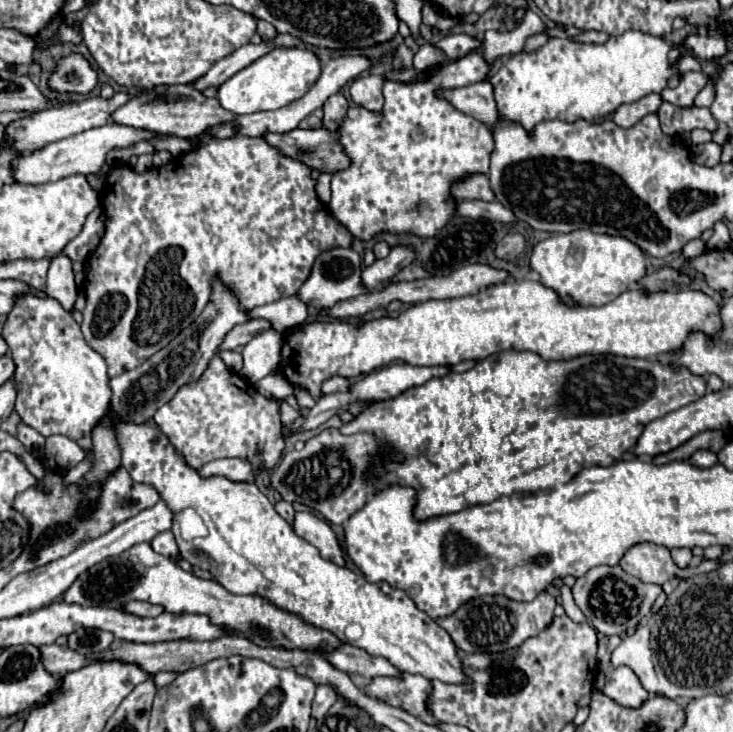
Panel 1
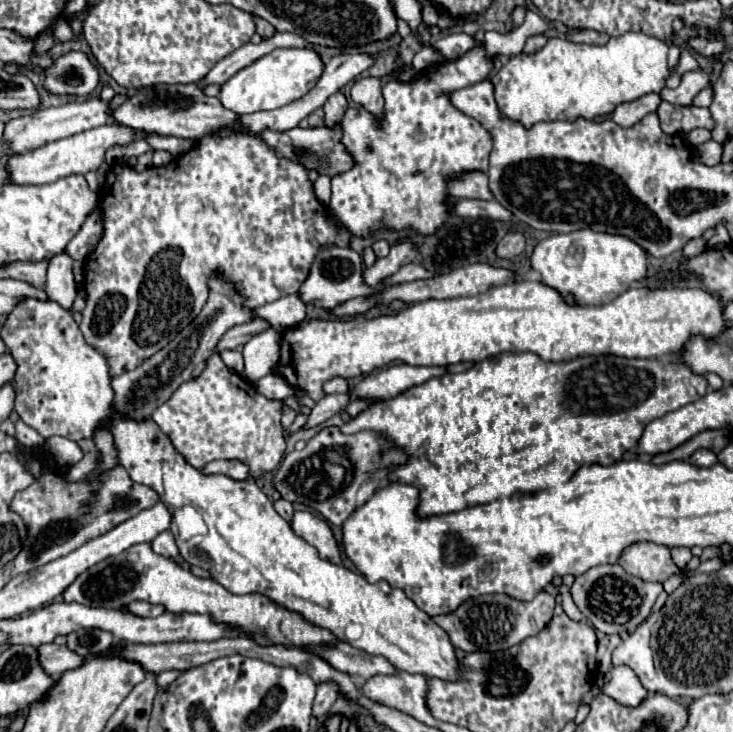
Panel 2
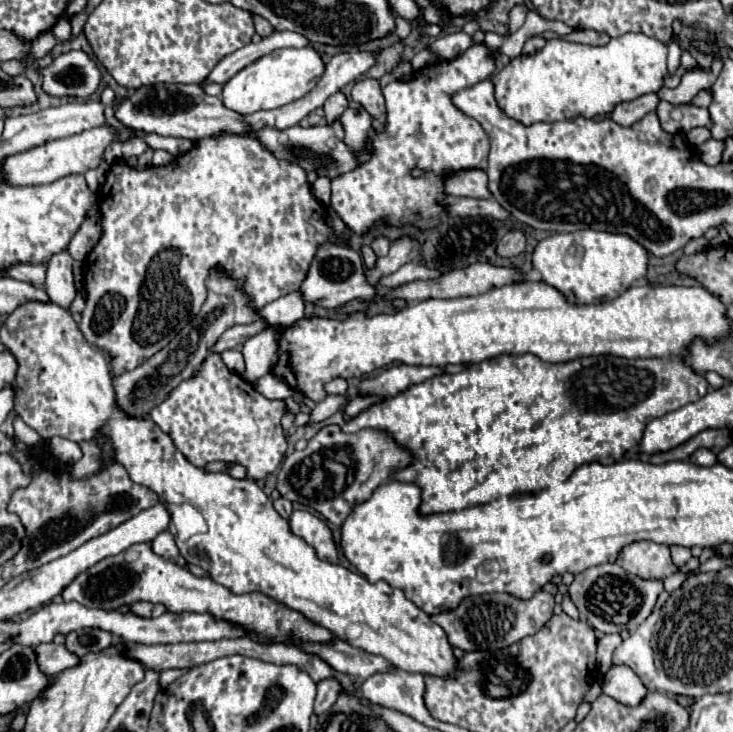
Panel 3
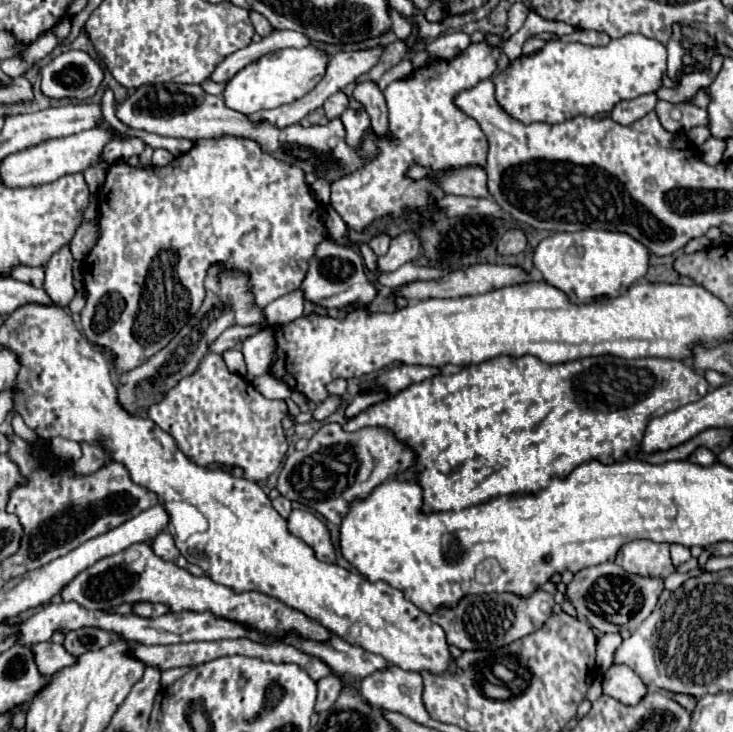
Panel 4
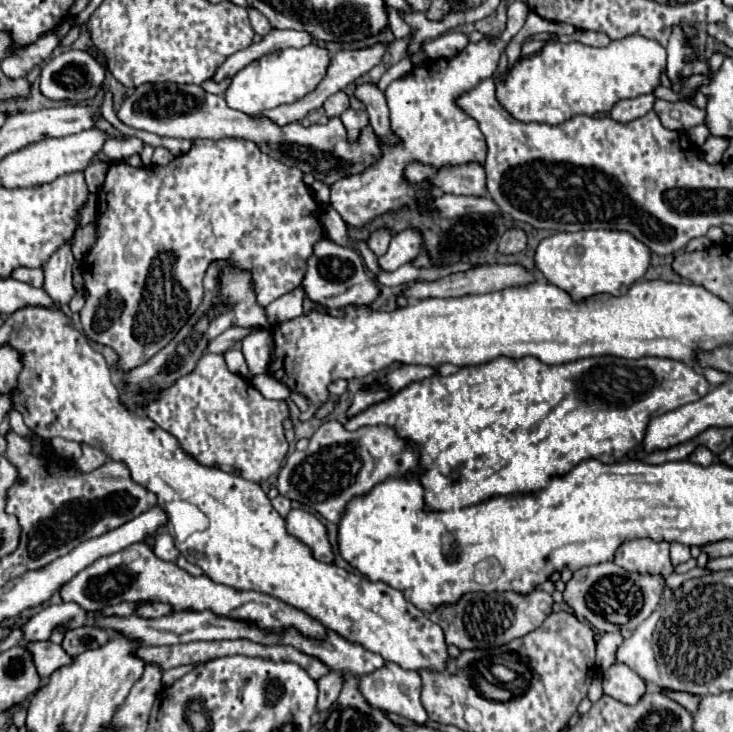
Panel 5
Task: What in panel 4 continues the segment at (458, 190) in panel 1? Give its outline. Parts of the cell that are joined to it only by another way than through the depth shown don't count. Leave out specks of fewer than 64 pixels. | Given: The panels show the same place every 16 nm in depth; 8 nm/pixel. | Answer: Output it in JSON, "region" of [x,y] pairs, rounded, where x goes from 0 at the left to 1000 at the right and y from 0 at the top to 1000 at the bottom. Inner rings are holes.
{"region":[[[628,230],[622,235],[603,235],[600,251],[608,265],[619,268],[644,268],[644,270],[666,270],[663,235],[658,230]]]}

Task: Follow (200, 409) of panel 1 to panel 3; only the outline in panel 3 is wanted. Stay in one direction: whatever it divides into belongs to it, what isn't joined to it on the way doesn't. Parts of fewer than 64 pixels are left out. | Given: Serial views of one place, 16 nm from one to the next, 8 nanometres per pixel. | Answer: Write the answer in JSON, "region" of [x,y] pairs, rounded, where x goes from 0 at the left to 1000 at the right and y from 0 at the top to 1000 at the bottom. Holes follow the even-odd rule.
{"region":[[[286,484],[273,511],[251,519],[229,546],[213,555],[205,571],[237,601],[240,612],[270,639],[292,628],[327,631],[338,639],[338,653],[352,656],[379,642],[390,596],[382,582],[387,566],[385,546],[366,546],[330,514],[314,508],[300,484]]]}

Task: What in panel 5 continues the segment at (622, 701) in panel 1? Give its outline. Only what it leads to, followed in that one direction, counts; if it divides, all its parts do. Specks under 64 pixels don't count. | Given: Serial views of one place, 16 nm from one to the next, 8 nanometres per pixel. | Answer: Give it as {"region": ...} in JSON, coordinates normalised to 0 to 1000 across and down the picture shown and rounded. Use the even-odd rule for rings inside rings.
{"region":[[[838,907],[829,913],[829,918],[824,918],[821,937],[824,948],[849,962],[868,962],[881,948],[881,934],[854,907]]]}

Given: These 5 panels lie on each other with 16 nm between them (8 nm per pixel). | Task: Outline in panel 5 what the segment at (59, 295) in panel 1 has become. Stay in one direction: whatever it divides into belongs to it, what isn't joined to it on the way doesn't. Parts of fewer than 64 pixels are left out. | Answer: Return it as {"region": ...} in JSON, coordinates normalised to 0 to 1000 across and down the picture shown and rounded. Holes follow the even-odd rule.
{"region":[[[87,333],[60,361],[60,396],[79,418],[95,415],[95,410],[101,404],[98,361],[101,361],[101,352],[95,344],[95,333]]]}

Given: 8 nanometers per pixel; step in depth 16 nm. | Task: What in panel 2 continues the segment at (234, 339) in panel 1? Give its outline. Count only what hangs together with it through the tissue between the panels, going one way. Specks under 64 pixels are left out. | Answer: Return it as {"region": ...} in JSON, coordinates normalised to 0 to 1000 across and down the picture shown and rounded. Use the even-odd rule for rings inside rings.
{"region":[[[344,437],[338,443],[319,445],[317,451],[311,451],[306,456],[306,462],[303,462],[303,467],[297,470],[295,478],[297,481],[303,481],[303,478],[319,478],[319,475],[325,475],[325,470],[333,473],[341,462],[347,462],[349,456],[355,456],[355,454],[360,454],[366,448],[368,448],[368,443],[363,437]]]}

